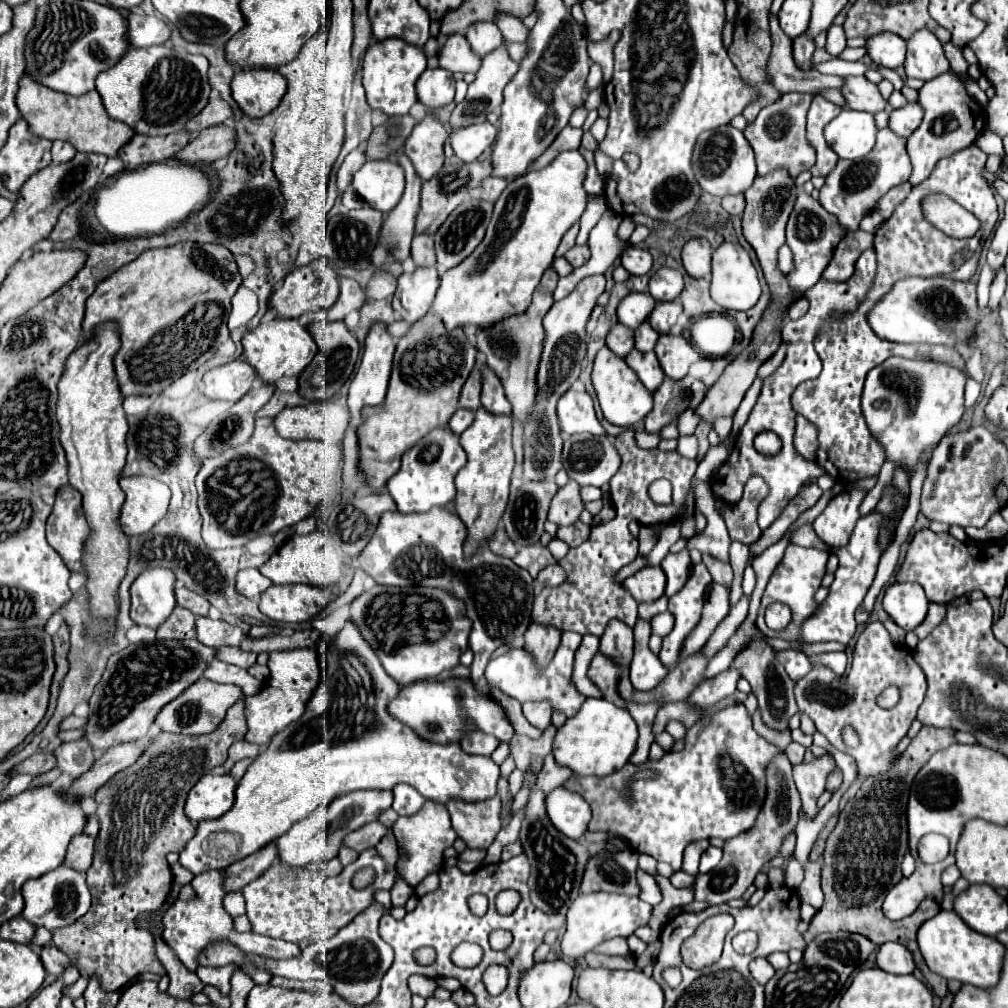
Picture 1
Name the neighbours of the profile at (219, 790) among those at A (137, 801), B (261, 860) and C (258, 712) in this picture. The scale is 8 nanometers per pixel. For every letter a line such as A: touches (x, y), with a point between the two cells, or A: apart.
A: touches (186, 799)
B: apart
C: apart

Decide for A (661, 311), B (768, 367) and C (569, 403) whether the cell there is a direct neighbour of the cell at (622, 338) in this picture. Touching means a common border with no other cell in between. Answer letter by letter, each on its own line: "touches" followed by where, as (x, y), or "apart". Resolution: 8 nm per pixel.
A: apart
B: apart
C: apart

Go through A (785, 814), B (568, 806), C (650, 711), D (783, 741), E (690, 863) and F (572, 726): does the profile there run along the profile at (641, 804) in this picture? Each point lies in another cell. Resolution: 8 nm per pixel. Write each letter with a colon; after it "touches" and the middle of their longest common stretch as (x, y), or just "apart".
A: touches (764, 801)
B: touches (583, 799)
C: touches (638, 764)
D: touches (764, 737)
E: touches (687, 845)
F: touches (602, 775)

